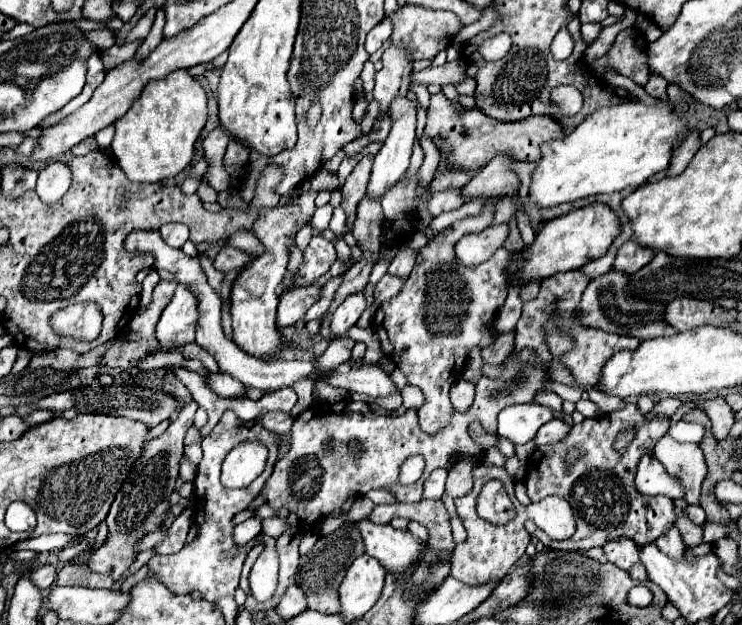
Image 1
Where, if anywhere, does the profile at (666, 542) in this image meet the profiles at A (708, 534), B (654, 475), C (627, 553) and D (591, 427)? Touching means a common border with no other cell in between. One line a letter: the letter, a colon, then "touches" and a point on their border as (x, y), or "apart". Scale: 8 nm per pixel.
A: apart
B: apart
C: apart
D: touches (663, 533)

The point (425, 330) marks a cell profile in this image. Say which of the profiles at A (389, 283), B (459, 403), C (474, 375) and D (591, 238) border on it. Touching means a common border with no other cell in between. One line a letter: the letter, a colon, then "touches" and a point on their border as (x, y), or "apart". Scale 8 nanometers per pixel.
A: touches (395, 294)
B: touches (449, 392)
C: touches (468, 358)
D: touches (510, 270)

